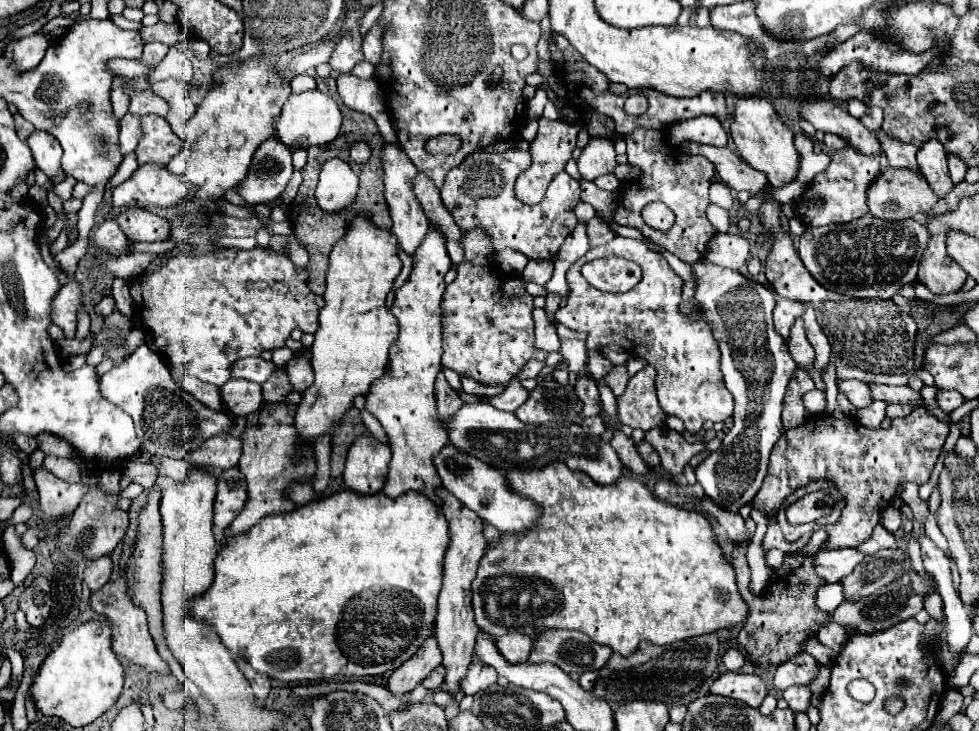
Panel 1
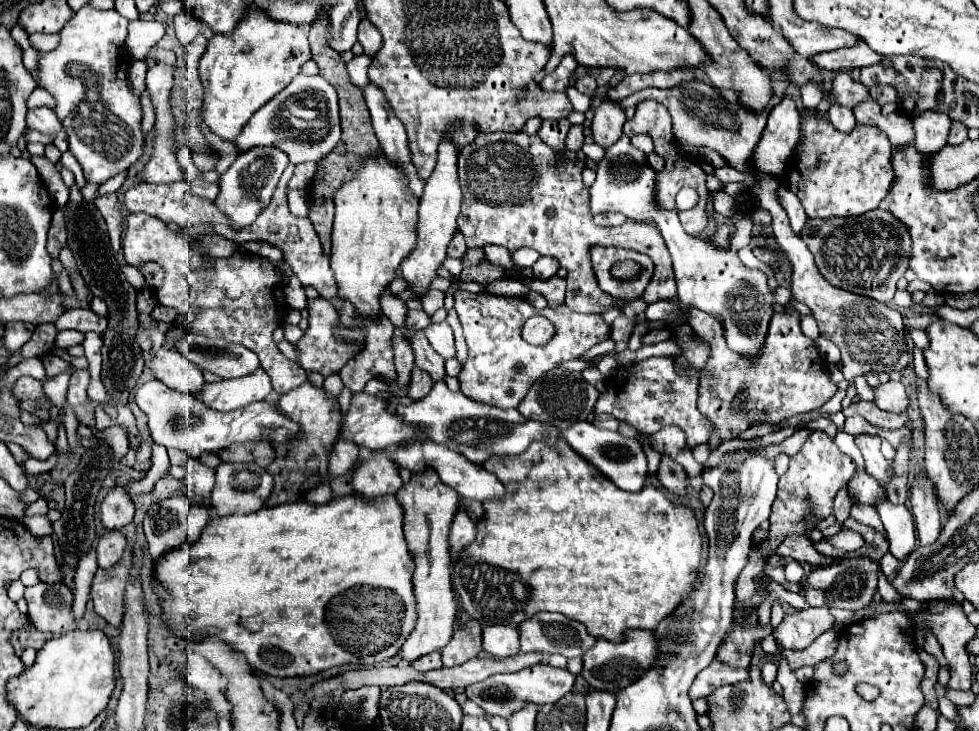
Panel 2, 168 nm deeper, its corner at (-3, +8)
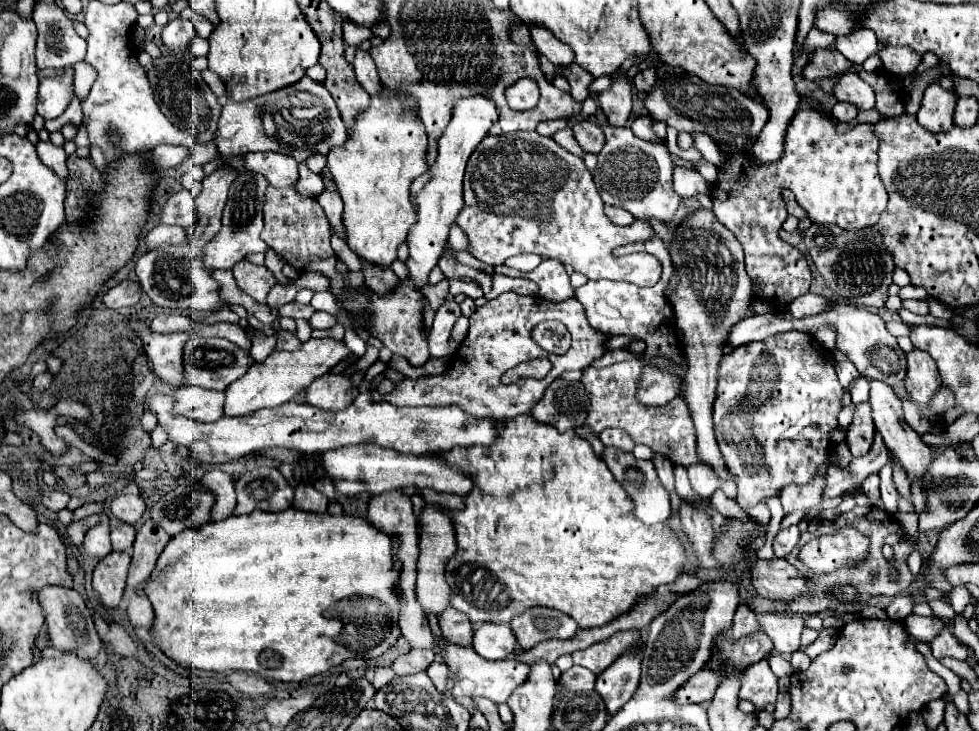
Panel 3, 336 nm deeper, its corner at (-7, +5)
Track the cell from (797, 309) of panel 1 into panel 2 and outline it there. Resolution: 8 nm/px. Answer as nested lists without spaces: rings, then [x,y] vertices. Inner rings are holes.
[[[787,304],[785,310],[785,313],[775,313],[771,318],[765,350],[761,350],[761,358],[753,362],[753,368],[749,362],[745,362],[745,358],[733,354],[725,346],[723,334],[719,332],[719,322],[713,316],[695,310],[693,306],[687,310],[689,326],[711,346],[711,358],[699,386],[697,408],[713,422],[715,430],[709,438],[713,446],[721,440],[731,440],[743,434],[753,422],[753,410],[761,410],[761,406],[769,410],[765,416],[765,422],[769,424],[815,410],[835,394],[837,386],[827,378],[825,360],[819,360],[819,350],[801,330],[799,312],[791,304]]]

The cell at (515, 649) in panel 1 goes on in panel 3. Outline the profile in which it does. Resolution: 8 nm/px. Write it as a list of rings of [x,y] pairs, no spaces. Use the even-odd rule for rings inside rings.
[[[479,625],[473,633],[473,649],[485,659],[505,659],[513,653],[517,641],[509,625]]]

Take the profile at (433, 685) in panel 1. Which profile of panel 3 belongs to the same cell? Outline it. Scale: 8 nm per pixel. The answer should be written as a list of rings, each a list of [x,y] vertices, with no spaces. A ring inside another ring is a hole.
[[[411,649],[409,653],[397,657],[391,663],[391,669],[395,671],[395,675],[405,675],[405,673],[417,673],[417,671],[425,671],[431,661],[433,661],[433,651],[429,649]]]

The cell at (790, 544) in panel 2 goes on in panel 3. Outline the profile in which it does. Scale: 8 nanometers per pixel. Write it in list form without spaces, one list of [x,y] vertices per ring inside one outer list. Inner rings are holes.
[[[791,525],[787,529],[781,529],[773,539],[773,551],[777,557],[785,557],[799,541],[799,527]]]

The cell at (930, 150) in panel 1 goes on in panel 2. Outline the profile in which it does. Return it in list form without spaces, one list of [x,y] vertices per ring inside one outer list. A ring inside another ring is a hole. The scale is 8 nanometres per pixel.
[[[925,112],[913,120],[915,128],[915,148],[921,154],[931,154],[947,144],[947,134],[951,128],[949,118],[937,112]]]

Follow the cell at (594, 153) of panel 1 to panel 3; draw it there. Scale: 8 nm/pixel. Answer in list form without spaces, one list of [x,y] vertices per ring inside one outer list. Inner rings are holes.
[[[617,69],[611,75],[613,83],[607,91],[599,93],[599,103],[603,113],[609,119],[611,127],[625,127],[631,115],[631,83],[629,75],[623,69]]]

